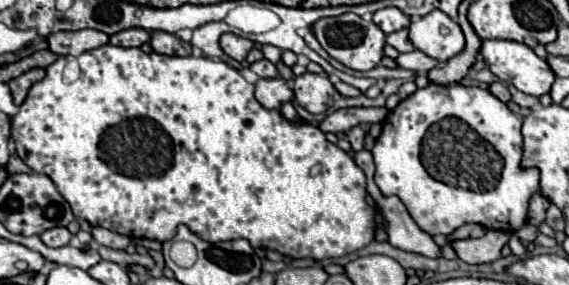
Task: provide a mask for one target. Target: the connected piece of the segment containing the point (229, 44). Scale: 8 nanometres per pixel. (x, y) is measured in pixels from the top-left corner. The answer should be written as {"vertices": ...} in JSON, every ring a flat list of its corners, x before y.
{"vertices":[[223,33,223,37,221,37,221,49,237,61,243,61,251,47,253,47,253,41,247,37,239,37,233,33]]}

